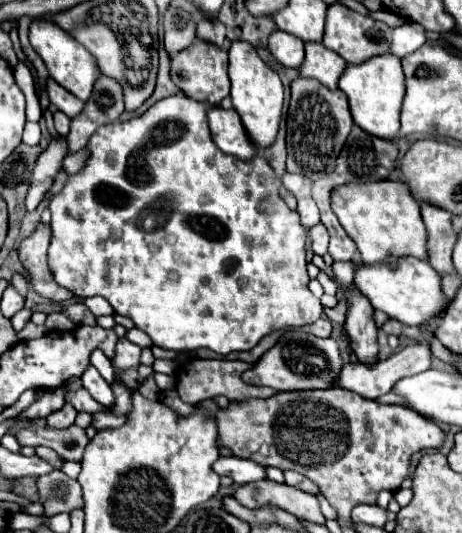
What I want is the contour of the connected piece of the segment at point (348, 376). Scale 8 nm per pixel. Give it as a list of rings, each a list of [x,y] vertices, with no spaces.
[[[422,339],[418,345],[408,345],[402,351],[394,353],[392,357],[388,357],[386,361],[376,361],[372,365],[366,365],[362,361],[356,363],[346,363],[340,373],[334,377],[332,387],[344,387],[348,391],[354,391],[366,399],[376,399],[384,393],[390,391],[390,387],[394,385],[396,379],[400,377],[408,377],[408,375],[416,375],[420,371],[426,371],[430,367],[430,345],[426,339]]]

